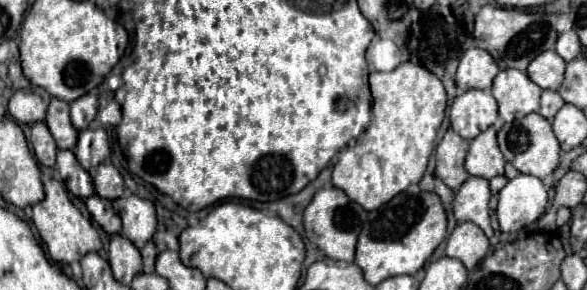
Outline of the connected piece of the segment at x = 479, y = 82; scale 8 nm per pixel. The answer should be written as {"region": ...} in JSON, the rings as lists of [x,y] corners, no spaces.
{"region":[[[472,47],[460,59],[460,65],[456,71],[456,87],[462,91],[468,91],[468,89],[488,91],[498,71],[500,69],[494,63],[494,59],[490,59],[488,51]]]}

